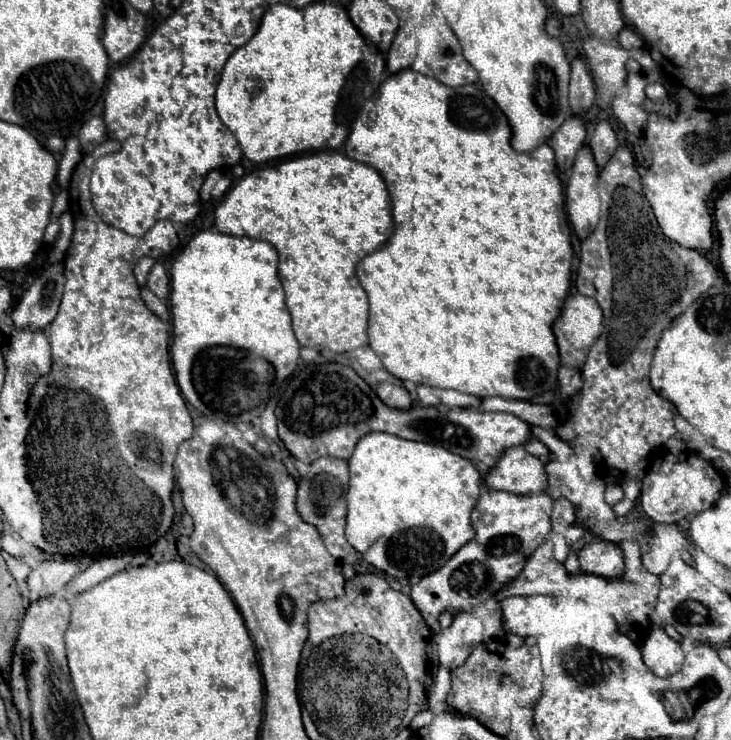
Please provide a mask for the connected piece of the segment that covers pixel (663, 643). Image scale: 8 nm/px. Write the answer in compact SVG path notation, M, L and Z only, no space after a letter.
M656 627L642 645L642 659L654 675L670 677L680 669L684 655L680 643L668 637L662 627Z

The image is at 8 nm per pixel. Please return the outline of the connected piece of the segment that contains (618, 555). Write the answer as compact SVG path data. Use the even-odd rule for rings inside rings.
M610 541L588 543L578 553L578 559L580 559L582 573L592 573L592 575L600 575L600 577L618 577L624 571L622 549Z

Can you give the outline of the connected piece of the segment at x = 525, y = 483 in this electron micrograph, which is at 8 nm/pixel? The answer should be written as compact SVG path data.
M516 445L502 453L498 463L484 477L484 485L510 493L538 493L548 487L548 481L544 463L526 453L522 445Z

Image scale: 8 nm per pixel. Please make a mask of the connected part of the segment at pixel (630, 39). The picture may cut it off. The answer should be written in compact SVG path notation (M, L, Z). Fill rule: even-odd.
M624 27L624 29L618 33L616 41L618 41L618 45L624 47L624 49L636 49L636 47L642 47L642 45L644 45L642 39L640 39L632 29L628 29L628 27Z

